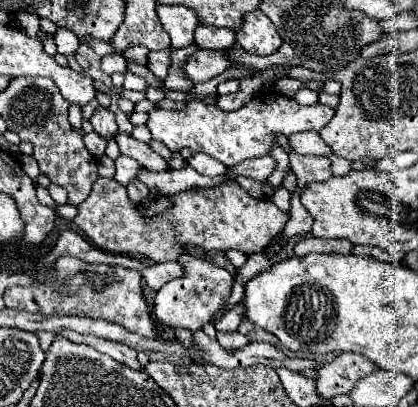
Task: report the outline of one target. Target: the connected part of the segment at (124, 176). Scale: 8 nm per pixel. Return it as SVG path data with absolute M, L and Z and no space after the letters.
M120 156L120 166L116 166L116 176L114 180L122 186L126 186L132 178L136 178L138 170L142 170L142 166L138 166L138 162L134 162L132 158L126 158L126 156Z

